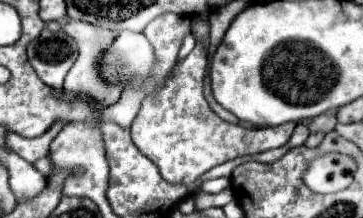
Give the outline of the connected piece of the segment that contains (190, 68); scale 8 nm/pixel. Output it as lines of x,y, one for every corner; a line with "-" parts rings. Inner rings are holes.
196,42
194,50
170,70
154,92
142,100
140,112
132,122
132,142
158,166
162,178
174,184
194,182
210,168
232,158
280,148
288,142
296,128
294,122
278,128
244,128
216,116
202,92
206,64
206,48
202,42

